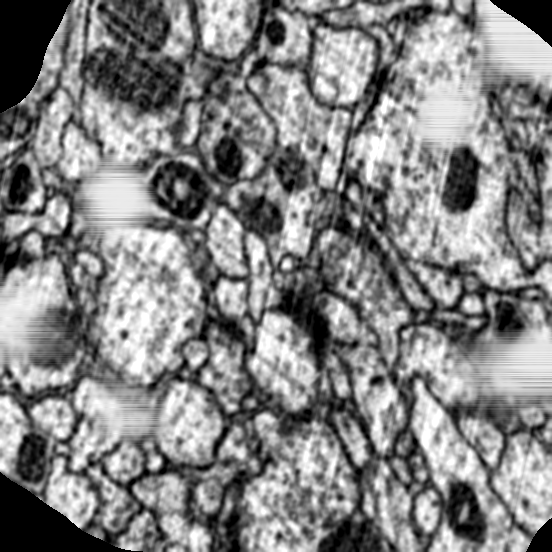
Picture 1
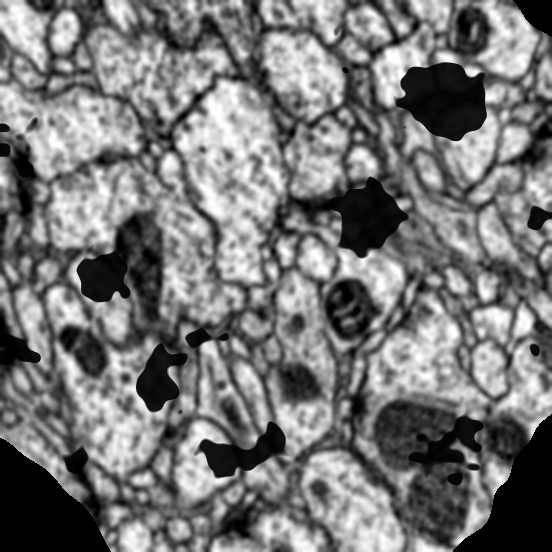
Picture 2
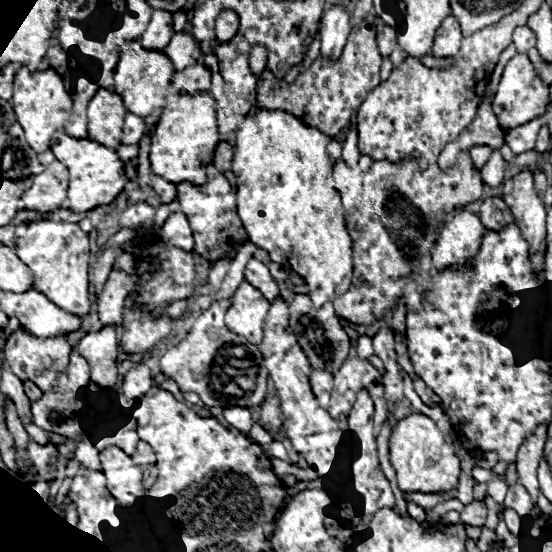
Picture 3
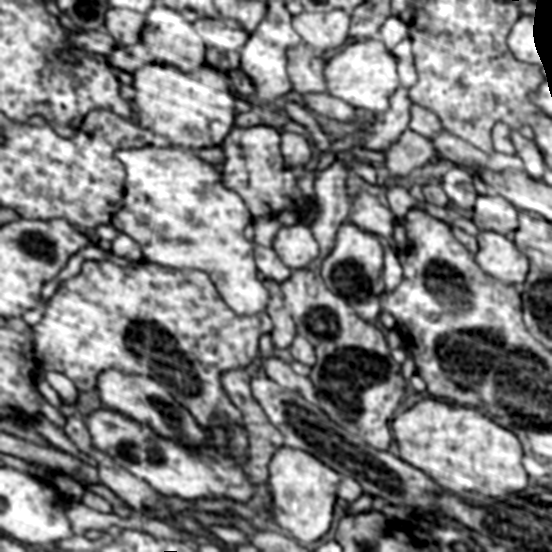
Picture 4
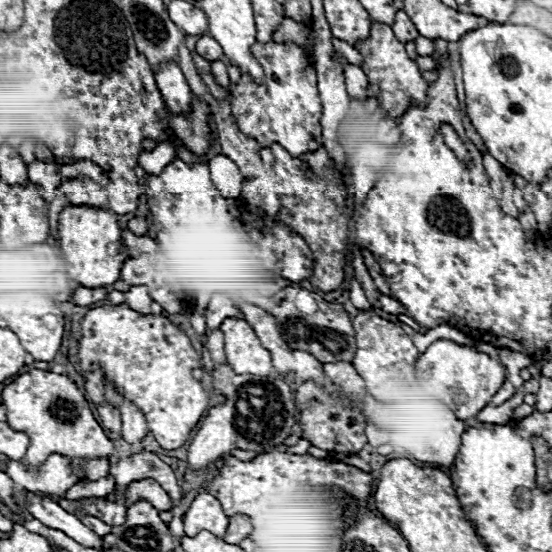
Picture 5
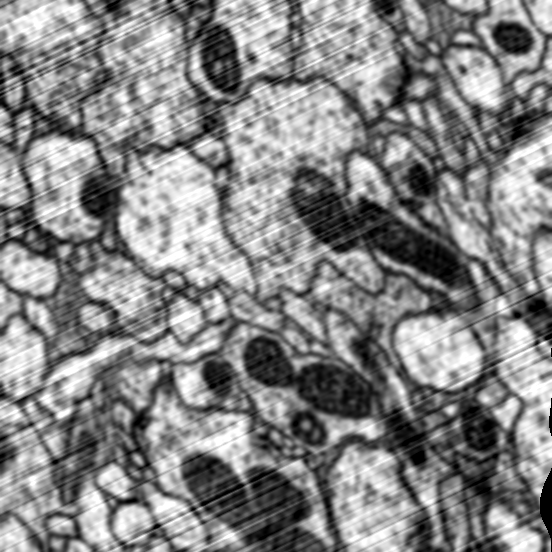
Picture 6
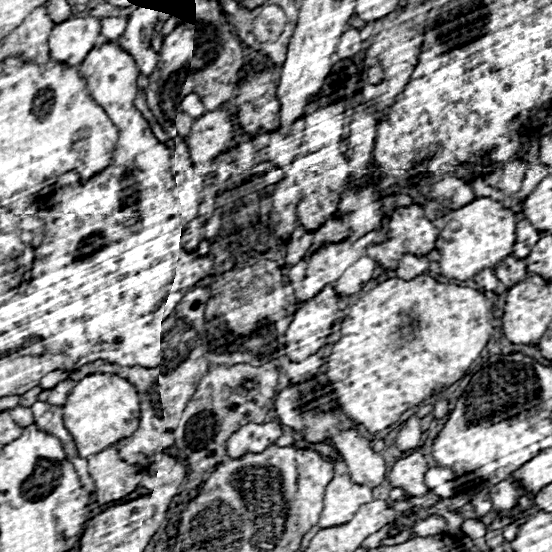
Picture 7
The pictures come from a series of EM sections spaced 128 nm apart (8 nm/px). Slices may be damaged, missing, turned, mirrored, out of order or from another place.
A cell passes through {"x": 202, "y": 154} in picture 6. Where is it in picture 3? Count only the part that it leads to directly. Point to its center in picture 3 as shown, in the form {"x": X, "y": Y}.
{"x": 347, "y": 184}

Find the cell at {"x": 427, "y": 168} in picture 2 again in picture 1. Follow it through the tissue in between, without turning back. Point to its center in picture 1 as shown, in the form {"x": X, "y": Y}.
{"x": 92, "y": 265}

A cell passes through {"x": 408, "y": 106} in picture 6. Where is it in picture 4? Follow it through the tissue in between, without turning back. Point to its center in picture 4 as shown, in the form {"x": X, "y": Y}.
{"x": 54, "y": 415}

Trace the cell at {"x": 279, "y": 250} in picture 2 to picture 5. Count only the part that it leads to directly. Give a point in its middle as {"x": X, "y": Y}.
{"x": 219, "y": 306}

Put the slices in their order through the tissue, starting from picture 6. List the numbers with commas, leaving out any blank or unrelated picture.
6, 4, 2, 3, 5, 1, 7

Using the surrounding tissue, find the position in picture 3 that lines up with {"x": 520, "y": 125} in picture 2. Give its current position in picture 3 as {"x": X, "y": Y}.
{"x": 11, "y": 267}

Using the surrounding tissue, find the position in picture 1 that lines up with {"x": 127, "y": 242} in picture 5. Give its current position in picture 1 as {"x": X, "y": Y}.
{"x": 227, "y": 400}

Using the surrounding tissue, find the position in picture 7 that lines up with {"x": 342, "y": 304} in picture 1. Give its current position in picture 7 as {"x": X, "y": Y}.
{"x": 277, "y": 200}

